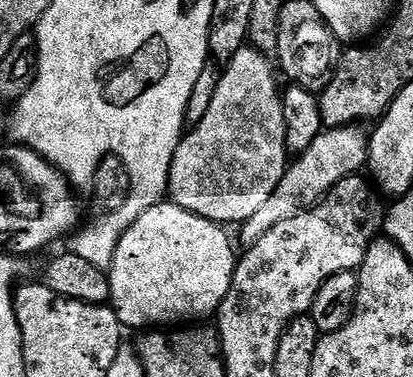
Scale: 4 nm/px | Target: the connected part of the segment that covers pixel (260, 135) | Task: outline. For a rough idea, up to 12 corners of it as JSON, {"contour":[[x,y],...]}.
{"contour":[[252,45],[184,132],[168,198],[246,223],[291,162],[283,91]]}

